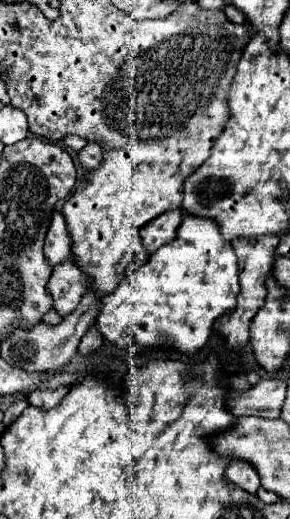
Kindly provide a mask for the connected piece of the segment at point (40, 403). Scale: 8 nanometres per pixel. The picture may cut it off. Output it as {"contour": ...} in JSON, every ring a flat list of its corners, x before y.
{"contour":[[60,387,60,391,36,391,36,395,28,397,28,403,42,411,48,411,48,409,56,407,66,393,68,391,64,391,64,387]]}

